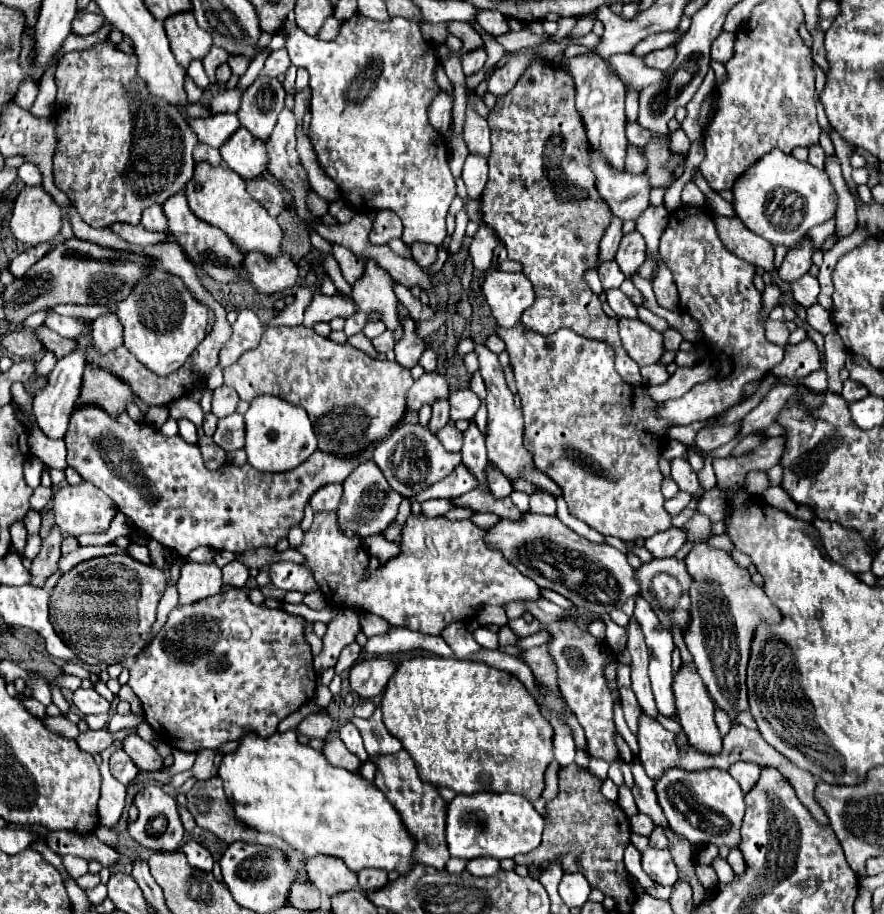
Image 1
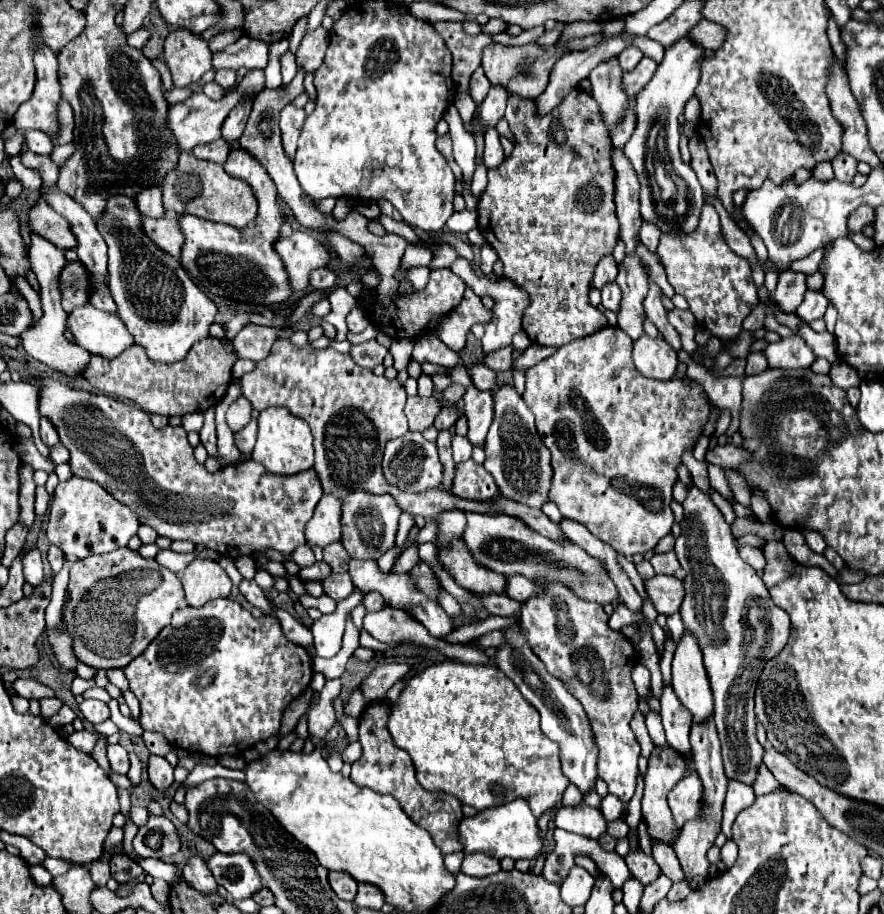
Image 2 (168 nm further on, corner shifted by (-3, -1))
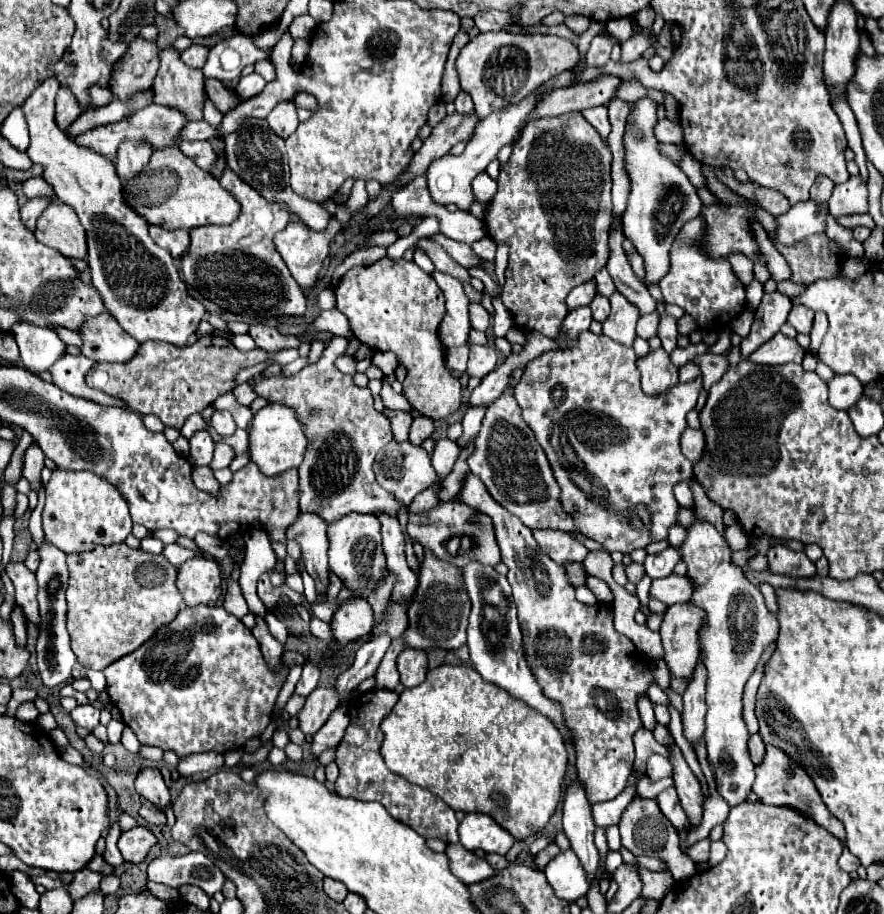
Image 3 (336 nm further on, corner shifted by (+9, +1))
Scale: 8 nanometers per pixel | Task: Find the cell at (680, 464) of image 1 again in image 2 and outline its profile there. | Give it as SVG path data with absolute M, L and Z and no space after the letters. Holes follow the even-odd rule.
M691 487L687 491L687 499L683 501L683 509L685 509L685 519L681 521L681 535L677 537L675 553L679 557L681 567L687 571L687 579L683 581L685 597L679 607L679 613L685 627L695 635L703 651L705 669L707 669L713 697L715 697L713 717L719 731L719 739L721 739L725 775L751 785L757 773L757 765L763 759L763 747L759 745L755 737L757 719L753 711L753 695L755 695L757 679L765 663L771 657L775 657L787 643L791 621L789 621L789 615L773 603L765 583L761 581L761 577L757 577L755 569L739 557L739 551L735 547L735 537L731 535L731 529L727 521L723 519L723 513L713 505L711 497L703 493L699 487Z

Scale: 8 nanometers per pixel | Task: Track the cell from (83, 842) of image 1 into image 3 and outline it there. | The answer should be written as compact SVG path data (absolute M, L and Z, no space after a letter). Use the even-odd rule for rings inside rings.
M95 855L87 867L89 867L91 871L101 873L101 875L111 875L111 873L113 873L113 867L111 867L111 865L107 865L107 863L103 861L103 857L101 857L101 855Z

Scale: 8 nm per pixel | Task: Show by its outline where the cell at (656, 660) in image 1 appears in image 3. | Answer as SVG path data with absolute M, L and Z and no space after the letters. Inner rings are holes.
M673 745L673 747L669 747L669 751L671 751L671 759L669 761L671 761L673 769L675 769L673 781L675 781L677 795L681 799L681 807L683 807L685 815L689 817L691 825L693 827L699 827L701 825L701 819L703 819L705 795L701 793L701 785L699 785L697 777L687 767L681 749L677 745Z

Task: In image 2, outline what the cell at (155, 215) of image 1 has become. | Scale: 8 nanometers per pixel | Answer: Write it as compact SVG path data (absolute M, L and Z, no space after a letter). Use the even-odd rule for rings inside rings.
M151 187L139 193L139 201L137 207L143 215L159 219L165 215L165 207L163 207L163 197L161 197L161 187Z

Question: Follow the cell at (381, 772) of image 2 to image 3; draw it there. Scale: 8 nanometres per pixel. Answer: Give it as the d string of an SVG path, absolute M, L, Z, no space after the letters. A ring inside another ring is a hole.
M373 689L349 701L347 709L349 709L351 723L345 731L343 741L339 743L335 751L335 763L339 767L339 777L335 781L335 793L339 793L341 797L355 797L359 801L381 803L391 813L391 817L403 821L405 825L409 825L413 831L417 831L425 839L435 837L435 839L441 839L443 843L459 843L459 837L457 837L459 823L455 819L455 811L447 803L443 803L437 795L427 793L427 789L419 789L419 785L413 785L405 781L403 777L391 773L387 765L383 763L383 757L379 753L383 731L379 725L391 713L397 699L399 695L395 691Z

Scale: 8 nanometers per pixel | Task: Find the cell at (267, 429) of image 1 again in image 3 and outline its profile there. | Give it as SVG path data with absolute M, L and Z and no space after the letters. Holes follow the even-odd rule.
M271 403L255 413L253 429L249 435L249 451L251 461L255 461L265 475L279 475L287 469L295 469L301 465L307 449L307 437L303 433L301 421L297 413L281 403Z

